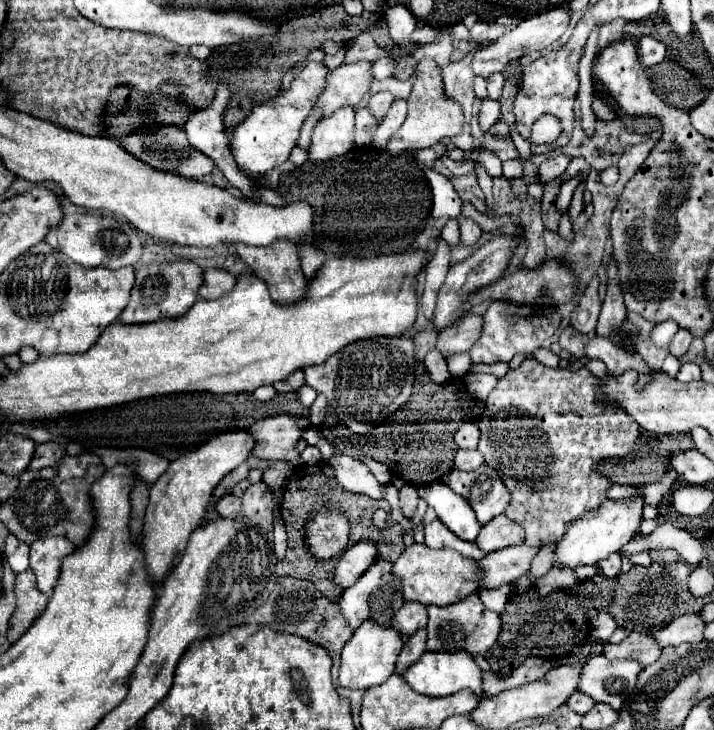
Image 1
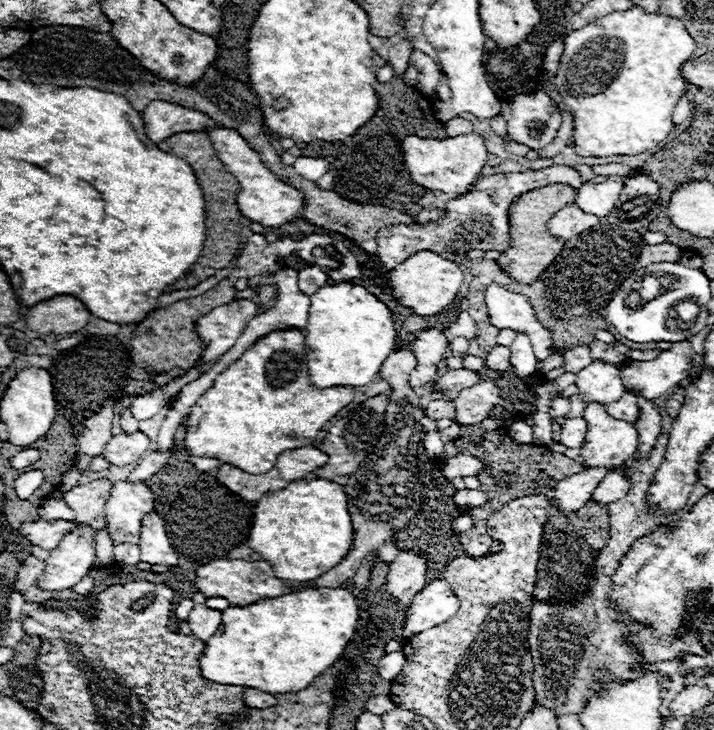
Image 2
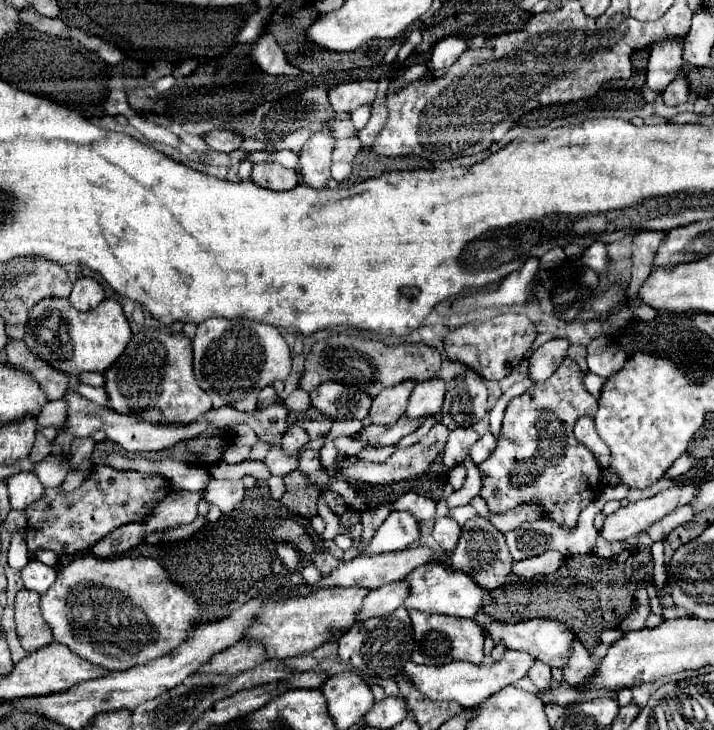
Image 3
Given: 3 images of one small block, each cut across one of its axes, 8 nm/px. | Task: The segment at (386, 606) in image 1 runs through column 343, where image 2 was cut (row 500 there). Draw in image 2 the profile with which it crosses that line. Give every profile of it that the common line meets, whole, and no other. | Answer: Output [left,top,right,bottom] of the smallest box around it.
[592,470,628,504]

